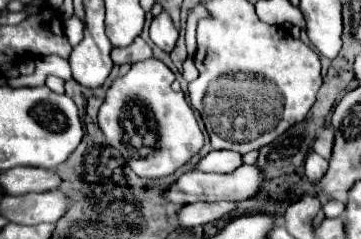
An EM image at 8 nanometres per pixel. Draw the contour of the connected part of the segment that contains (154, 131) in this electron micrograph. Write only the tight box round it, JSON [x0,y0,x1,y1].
[99,57,203,179]

